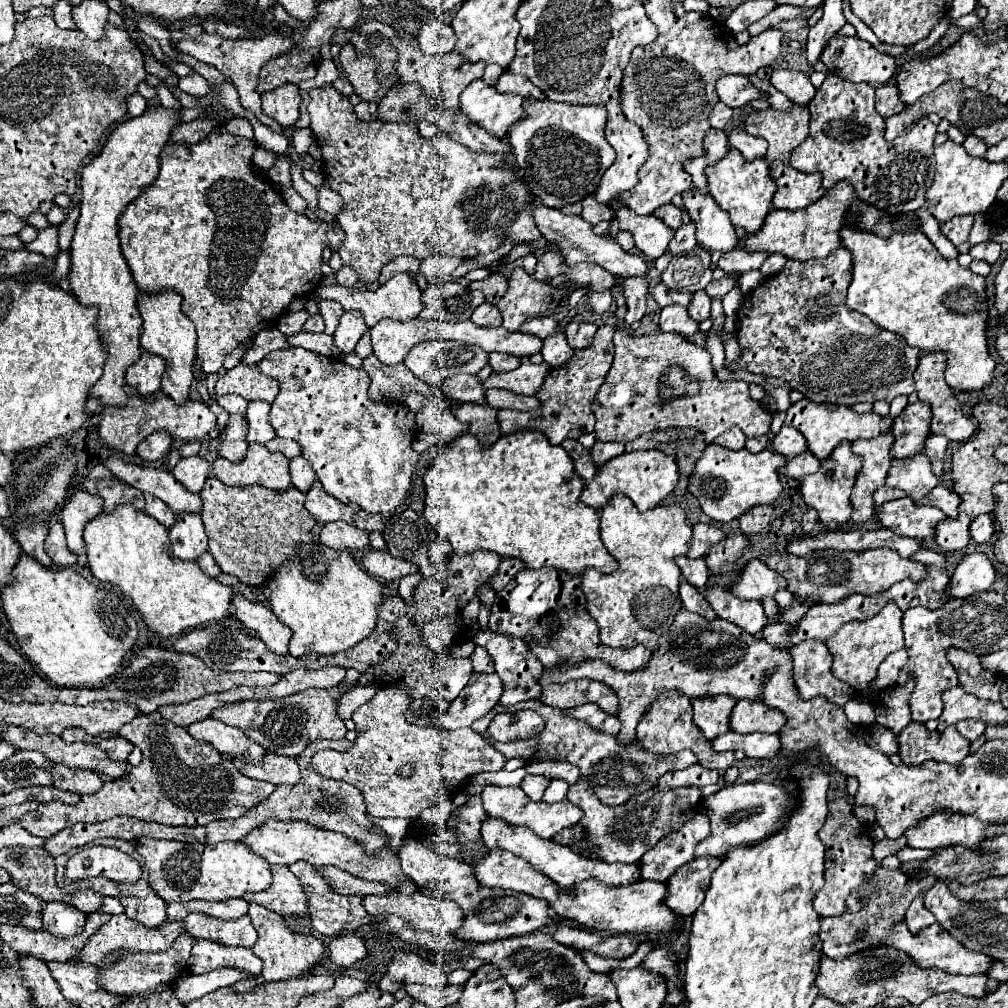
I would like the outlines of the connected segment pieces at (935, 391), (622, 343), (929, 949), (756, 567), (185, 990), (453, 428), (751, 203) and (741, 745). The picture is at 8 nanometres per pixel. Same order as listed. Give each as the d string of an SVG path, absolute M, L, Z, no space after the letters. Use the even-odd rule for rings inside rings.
M925 352L919 360L917 370L915 370L915 390L917 390L921 402L931 404L931 410L933 410L931 432L933 434L945 434L953 442L965 442L965 440L969 440L969 436L973 436L975 426L971 420L967 420L963 416L963 412L959 412L959 402L943 378L945 364L947 364L947 360L945 360L943 352Z
M617 328L615 336L615 360L603 380L599 392L591 400L591 410L597 418L595 436L597 440L613 442L631 442L641 434L659 432L669 428L695 428L703 434L705 444L711 444L727 428L739 426L747 438L763 436L771 426L771 412L759 406L749 396L749 384L745 380L727 380L721 382L711 364L711 354L707 350L689 344L677 332L669 334L647 334L643 338L633 338L625 328ZM669 364L679 364L691 372L693 378L701 384L701 394L695 398L677 398L669 404L657 400L657 380Z
M897 922L893 926L893 932L883 938L877 946L891 946L897 948L901 952L905 952L917 966L921 968L937 968L943 970L947 974L985 974L991 966L991 960L985 954L977 954L977 952L969 952L963 944L959 944L957 940L953 940L953 936L949 936L937 922L919 930L917 934L911 934L905 922Z
M757 558L749 560L743 572L731 584L731 592L745 600L761 600L765 596L775 596L779 588L785 588L785 578Z
M219 968L219 970L213 970L209 974L201 974L201 976L189 974L189 976L183 976L175 984L175 996L183 1004L187 1004L189 1000L201 998L213 990L233 986L235 982L241 982L241 980L253 980L253 978L255 976L249 976L249 972L243 972L237 968Z
M441 388L435 390L433 398L425 400L425 406L415 412L415 422L421 432L433 432L445 440L453 440L467 430L467 424L461 424L451 410L451 400L443 394Z
M731 148L725 158L715 162L713 166L707 166L705 174L707 174L709 194L729 214L731 224L737 228L737 232L739 230L757 232L763 226L765 216L771 210L771 196L773 196L773 190L775 190L773 180L769 180L767 162L763 158L755 158L751 162L747 162L741 156L741 152Z
M733 730L711 740L711 748L715 752L727 750L743 750L749 758L773 758L781 750L781 742L777 734L737 734Z

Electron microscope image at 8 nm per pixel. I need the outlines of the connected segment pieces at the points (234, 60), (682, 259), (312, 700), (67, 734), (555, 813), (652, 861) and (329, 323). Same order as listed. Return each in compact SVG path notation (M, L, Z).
M199 34L199 36L183 36L177 44L173 44L179 52L193 56L195 60L203 62L203 64L211 64L215 66L221 74L229 76L233 86L239 92L239 100L243 104L243 108L249 108L259 122L270 127L273 131L283 134L283 128L276 120L271 120L269 116L265 116L261 112L261 96L255 92L257 80L259 80L259 70L263 68L263 64L271 58L277 58L279 54L289 52L289 48L293 48L297 42L291 36L285 34L273 34L273 36L265 36L265 38L223 38L219 34Z
M701 248L671 258L669 268L663 272L661 282L679 292L699 292L711 282L711 256Z
M339 684L329 690L303 690L295 692L293 696L277 698L277 700L241 700L233 704L221 706L217 712L211 714L211 718L217 718L229 726L241 728L249 738L253 738L257 744L261 744L265 750L297 758L307 744L319 738L339 740L345 738L347 728L345 722L337 716L337 704L343 694L347 694L351 688Z
M67 728L65 732L61 732L61 738L65 742L77 742L77 740L85 740L85 742L93 742L93 738L83 730L83 728Z
M487 786L481 794L483 798L483 808L489 816L493 818L501 818L513 826L527 826L531 828L537 836L541 838L551 838L553 834L557 834L559 830L577 824L583 818L583 810L579 806L573 806L569 800L561 800L555 804L547 804L547 802L533 802L523 788L519 786L509 786L509 788L499 788L499 786Z
M699 812L693 820L689 820L689 824L685 824L685 828L671 832L643 856L641 876L647 880L667 882L677 868L695 858L695 846L705 840L705 836L709 836L709 818Z
M313 294L311 298L317 298L317 304L319 304L319 312L321 316L325 318L325 334L333 334L337 324L339 324L339 318L343 314L343 308L341 304L333 302L333 300L323 300L319 294Z

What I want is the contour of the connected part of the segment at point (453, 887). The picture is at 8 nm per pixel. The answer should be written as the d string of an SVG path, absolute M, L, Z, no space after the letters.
M407 840L399 850L399 858L403 872L413 878L419 892L437 898L449 898L459 904L459 908L463 910L463 924L453 932L453 936L459 940L495 942L495 940L535 932L547 922L549 906L545 904L545 900L537 900L521 892L505 892L499 888L481 886L473 876L473 868L469 864L453 858L441 858L431 848L423 846L417 840Z

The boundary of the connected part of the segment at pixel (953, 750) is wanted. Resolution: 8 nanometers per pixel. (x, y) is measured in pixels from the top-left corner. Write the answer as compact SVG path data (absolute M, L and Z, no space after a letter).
M909 724L897 736L899 756L905 764L921 764L925 760L941 760L949 764L959 764L967 754L971 742L965 740L957 728L947 728L943 732L929 732L925 724Z

